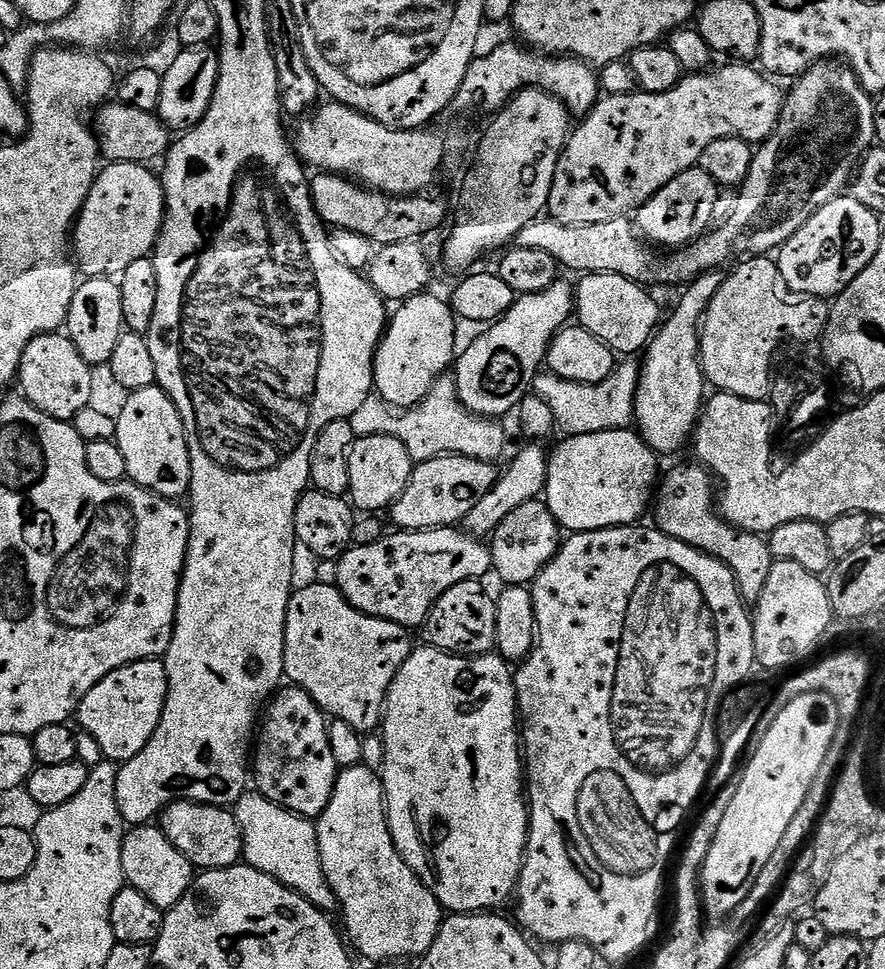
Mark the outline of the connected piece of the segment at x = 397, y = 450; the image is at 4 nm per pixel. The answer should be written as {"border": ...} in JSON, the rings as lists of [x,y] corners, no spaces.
{"border":[[[379,434],[356,439],[350,450],[350,500],[361,513],[380,514],[391,509],[412,477],[414,461],[406,446],[396,437]]]}

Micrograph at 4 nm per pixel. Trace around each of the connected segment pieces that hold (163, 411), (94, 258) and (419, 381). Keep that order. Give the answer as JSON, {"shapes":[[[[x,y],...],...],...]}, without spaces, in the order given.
{"shapes":[[[[158,386],[143,388],[127,397],[124,409],[116,416],[116,445],[126,457],[127,479],[131,483],[150,489],[154,494],[164,496],[167,500],[179,501],[180,496],[187,497],[192,486],[192,463],[188,449],[188,435],[182,418],[172,399]]],[[[108,162],[96,174],[96,181],[82,206],[76,226],[72,230],[74,259],[85,277],[119,277],[130,266],[130,262],[145,259],[155,249],[156,240],[164,225],[164,182],[151,172],[147,163],[121,164]]],[[[421,294],[411,296],[409,300],[399,305],[397,312],[391,313],[388,326],[380,349],[376,352],[374,361],[374,388],[378,396],[385,400],[388,406],[396,410],[413,409],[431,394],[437,380],[453,367],[458,355],[456,348],[456,324],[458,317],[452,310],[447,299],[440,296]]]]}

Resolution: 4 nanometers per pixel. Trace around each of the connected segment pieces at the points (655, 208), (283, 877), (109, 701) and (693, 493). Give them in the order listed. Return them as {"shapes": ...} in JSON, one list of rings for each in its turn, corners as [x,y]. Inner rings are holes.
{"shapes":[[[[698,166],[691,168],[678,174],[669,184],[656,191],[635,213],[635,223],[653,245],[663,246],[665,249],[672,248],[668,250],[679,250],[696,243],[713,227],[716,203],[720,200],[719,191],[721,192],[721,189],[716,180],[710,178],[710,174],[706,174]]],[[[255,790],[245,792],[244,797],[234,805],[234,811],[244,835],[243,863],[293,888],[323,912],[332,914],[337,911],[336,895],[334,890],[330,890],[330,882],[326,882],[326,874],[322,870],[316,826],[309,817],[294,814]]],[[[159,659],[135,660],[124,668],[114,670],[86,694],[80,703],[79,727],[102,746],[105,761],[123,762],[142,754],[146,742],[154,734],[162,718],[168,697],[168,675]]],[[[691,463],[672,469],[661,479],[654,500],[655,525],[668,537],[678,538],[727,565],[735,574],[741,598],[745,604],[754,606],[772,570],[773,554],[767,541],[759,533],[736,528],[719,513],[715,477],[703,465]]]]}

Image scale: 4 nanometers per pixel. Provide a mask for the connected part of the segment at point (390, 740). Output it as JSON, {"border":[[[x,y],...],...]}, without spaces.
{"border":[[[431,646],[413,647],[412,653],[406,658],[406,662],[402,666],[402,670],[398,670],[398,674],[394,678],[394,682],[388,691],[388,701],[384,704],[384,718],[382,721],[382,735],[384,737],[384,745],[386,746],[386,758],[382,769],[382,779],[384,782],[384,803],[388,806],[388,825],[390,826],[390,834],[394,838],[394,846],[402,854],[404,861],[412,867],[420,876],[421,882],[434,894],[434,898],[440,903],[440,907],[452,914],[462,912],[486,912],[496,910],[499,904],[504,904],[513,899],[516,884],[520,881],[520,871],[524,865],[524,852],[528,849],[528,817],[530,809],[526,799],[526,769],[522,759],[522,732],[518,727],[518,709],[516,706],[516,682],[514,679],[513,669],[510,667],[509,661],[505,660],[499,654],[489,654],[486,656],[453,656],[450,652],[444,652],[440,648]]]}

